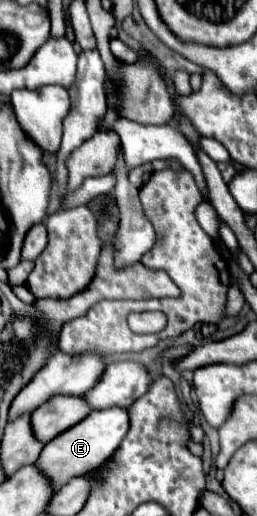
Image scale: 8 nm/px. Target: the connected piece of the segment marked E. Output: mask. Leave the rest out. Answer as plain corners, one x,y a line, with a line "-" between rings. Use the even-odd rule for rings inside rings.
112,406
106,410
92,410
88,418
78,422
76,426
68,428
64,434
56,436
52,442
48,442
36,462
42,470
46,470
48,478
52,478
54,490
58,490
64,482
68,482
74,476
80,476
84,472
96,470
100,464
104,464
120,446
126,432
130,428
128,410
120,406

